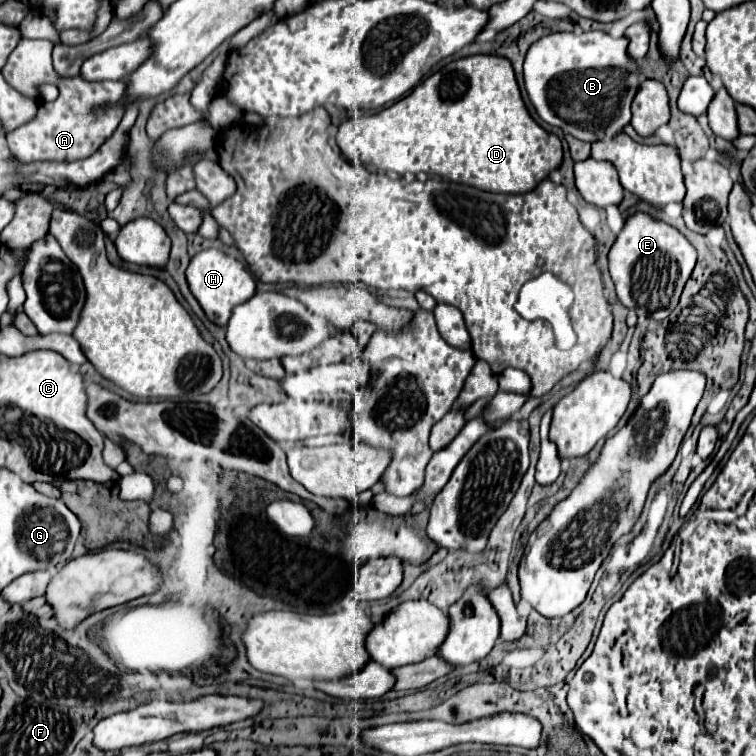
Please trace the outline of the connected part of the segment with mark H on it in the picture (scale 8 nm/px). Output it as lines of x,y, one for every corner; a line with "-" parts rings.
205,249
191,259
191,263
187,267
187,281
189,281
189,289
191,289
193,297
199,301
205,315
219,327
227,325
235,305
245,303
247,299
251,299
255,295
253,275
239,261
235,261
233,257
229,257
217,249

